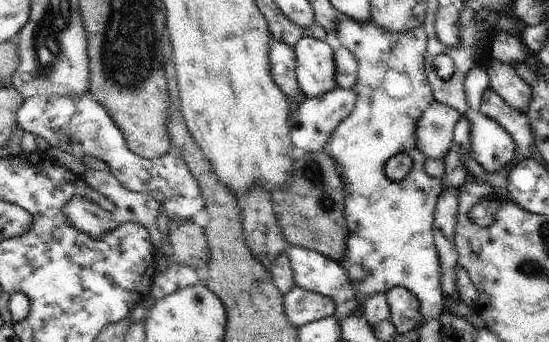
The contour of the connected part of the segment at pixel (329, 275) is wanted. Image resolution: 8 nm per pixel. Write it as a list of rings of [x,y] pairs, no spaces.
[[[290,245],[286,253],[290,261],[295,287],[306,289],[306,291],[312,291],[314,293],[320,293],[320,295],[332,299],[336,309],[335,317],[338,319],[339,323],[351,317],[354,311],[360,307],[358,301],[356,301],[354,287],[350,285],[348,273],[344,271],[344,267],[340,265],[340,262],[333,261],[330,257],[301,246]]]

